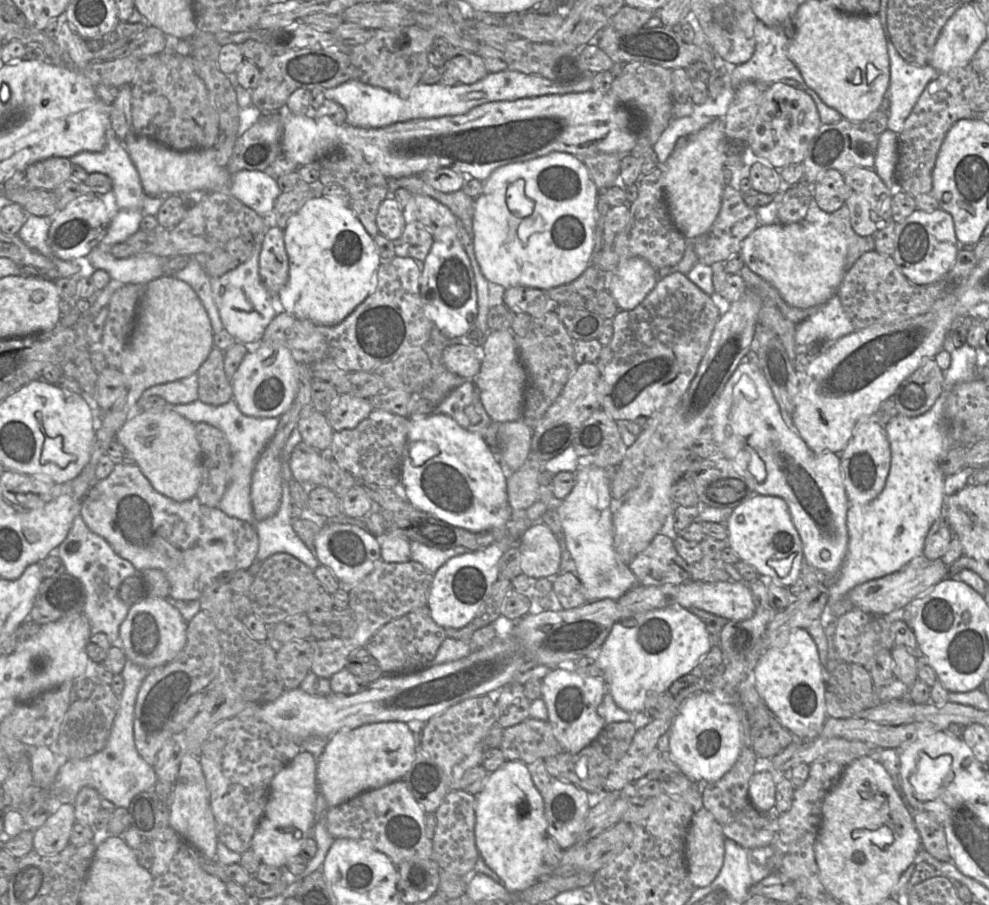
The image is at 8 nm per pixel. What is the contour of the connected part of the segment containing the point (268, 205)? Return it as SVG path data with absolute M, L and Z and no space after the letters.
M242 170L231 174L231 194L243 204L253 209L261 217L266 217L273 211L275 201L281 195L277 184L277 178L267 174L265 171Z

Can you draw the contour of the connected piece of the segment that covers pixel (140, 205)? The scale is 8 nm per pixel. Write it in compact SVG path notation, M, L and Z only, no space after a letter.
M112 128L106 132L106 146L101 152L80 152L69 158L73 165L80 165L88 174L100 172L108 175L113 184L117 206L120 209L139 209L142 215L156 216L166 197L147 195L142 187L137 168L123 143L117 138Z

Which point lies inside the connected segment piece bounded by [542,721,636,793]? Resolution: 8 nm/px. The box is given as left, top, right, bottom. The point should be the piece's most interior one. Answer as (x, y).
(587, 769)

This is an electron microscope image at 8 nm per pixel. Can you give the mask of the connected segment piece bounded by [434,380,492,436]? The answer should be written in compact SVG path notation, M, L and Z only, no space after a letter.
M467 380L451 391L434 412L450 416L462 428L481 436L492 422L481 404L475 380Z

